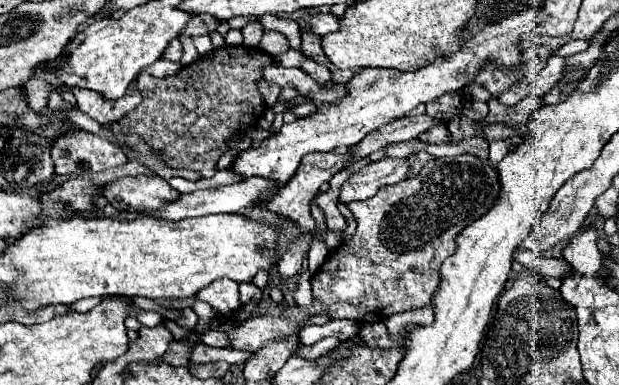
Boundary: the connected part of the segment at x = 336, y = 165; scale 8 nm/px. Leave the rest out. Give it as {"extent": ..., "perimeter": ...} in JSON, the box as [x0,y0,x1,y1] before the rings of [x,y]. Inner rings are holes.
{"extent":[266,153,348,233],"perimeter":[[[308,153],[308,155],[304,155],[294,177],[278,191],[278,195],[274,195],[274,199],[270,199],[270,203],[266,203],[266,209],[292,219],[294,223],[298,223],[298,227],[302,231],[316,233],[318,227],[316,227],[316,221],[310,213],[310,199],[318,193],[318,187],[322,183],[330,181],[332,175],[346,165],[346,161],[348,161],[348,155],[334,155],[334,153]]]}

